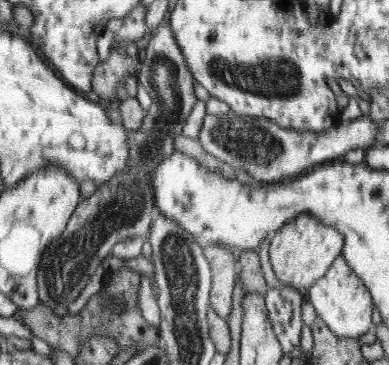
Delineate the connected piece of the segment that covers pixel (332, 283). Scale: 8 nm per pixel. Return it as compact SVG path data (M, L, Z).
M341 255L335 259L334 264L328 269L326 276L316 281L312 288L305 290L305 299L312 303L316 314L328 328L331 328L340 337L358 339L364 332L370 330L372 324L371 291L366 283L348 266L347 260Z

